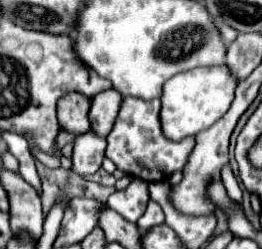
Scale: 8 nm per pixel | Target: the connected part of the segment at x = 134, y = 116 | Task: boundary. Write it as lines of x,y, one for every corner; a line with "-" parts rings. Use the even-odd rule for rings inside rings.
125,97
115,127
107,137
105,155
117,165
119,171
127,171
133,177
151,183
169,177
177,169
183,169
187,155
191,153
193,147
195,147
193,137
185,137
179,143
163,139
161,125
159,125
159,99
143,101
137,97

